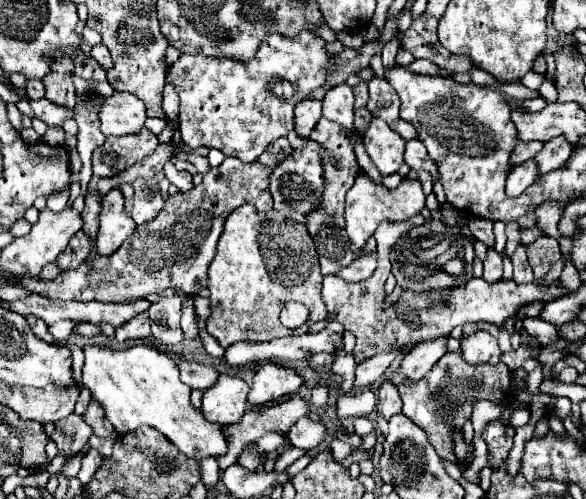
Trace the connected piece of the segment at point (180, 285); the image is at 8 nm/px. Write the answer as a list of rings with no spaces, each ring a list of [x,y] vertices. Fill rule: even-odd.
[[[226,157],[222,165],[212,167],[208,175],[204,175],[198,187],[186,193],[170,195],[164,209],[152,221],[138,225],[136,231],[124,239],[116,253],[108,257],[96,255],[94,259],[86,259],[78,269],[64,271],[52,281],[24,273],[18,281],[18,287],[48,299],[102,303],[136,301],[168,287],[182,289],[188,295],[198,295],[198,291],[206,287],[206,271],[214,259],[224,219],[242,203],[256,205],[256,211],[272,209],[268,175],[270,173],[258,171],[254,163],[242,163],[240,159]]]

